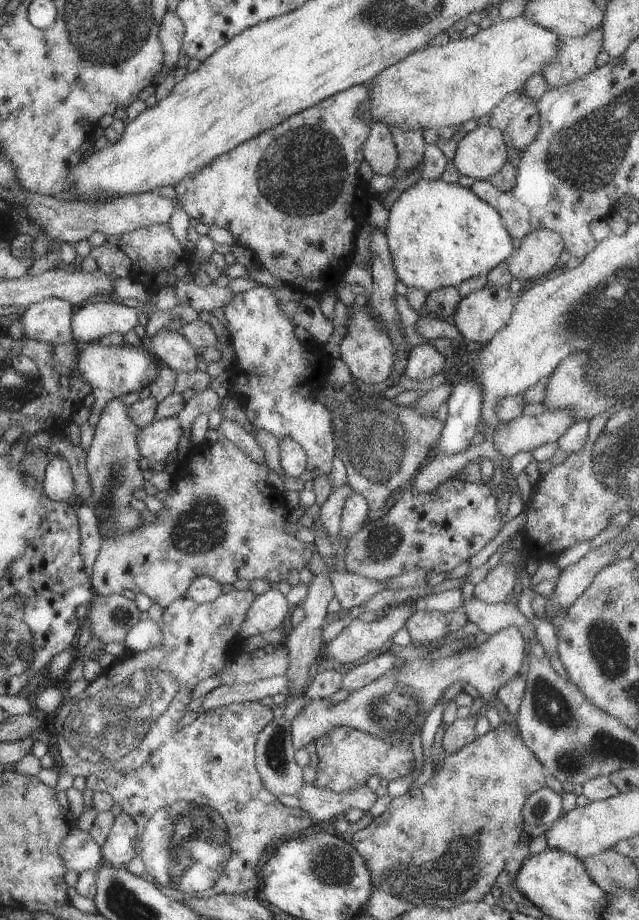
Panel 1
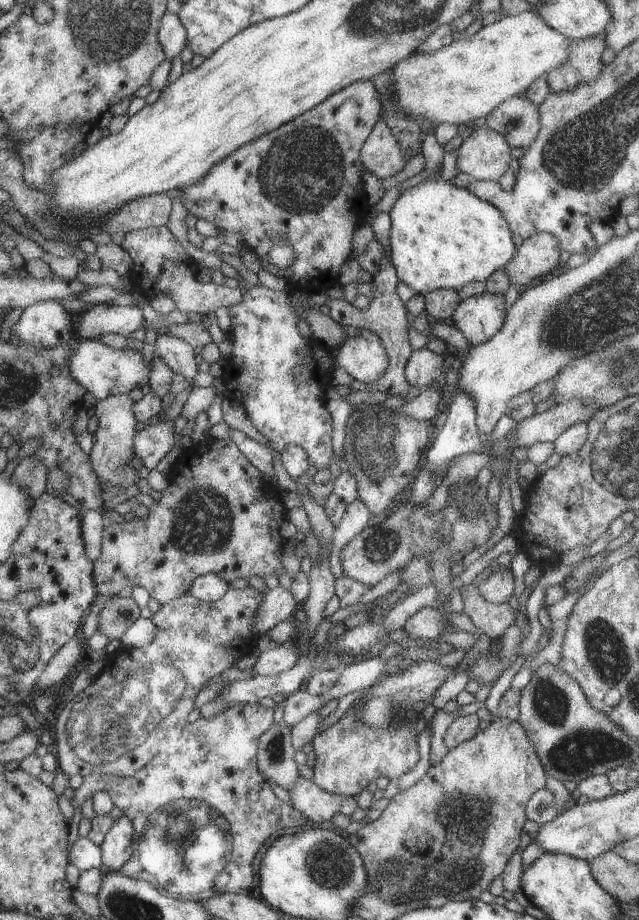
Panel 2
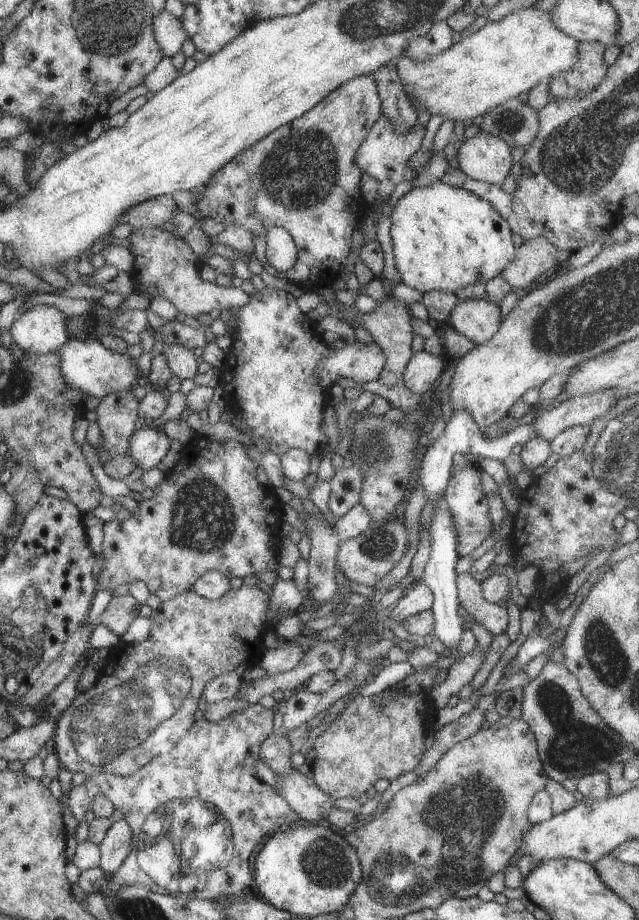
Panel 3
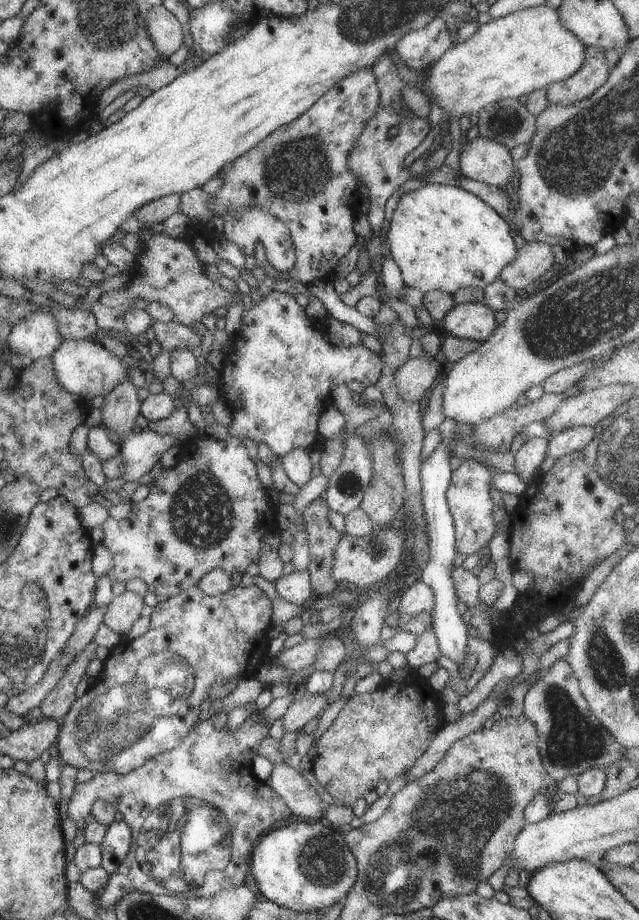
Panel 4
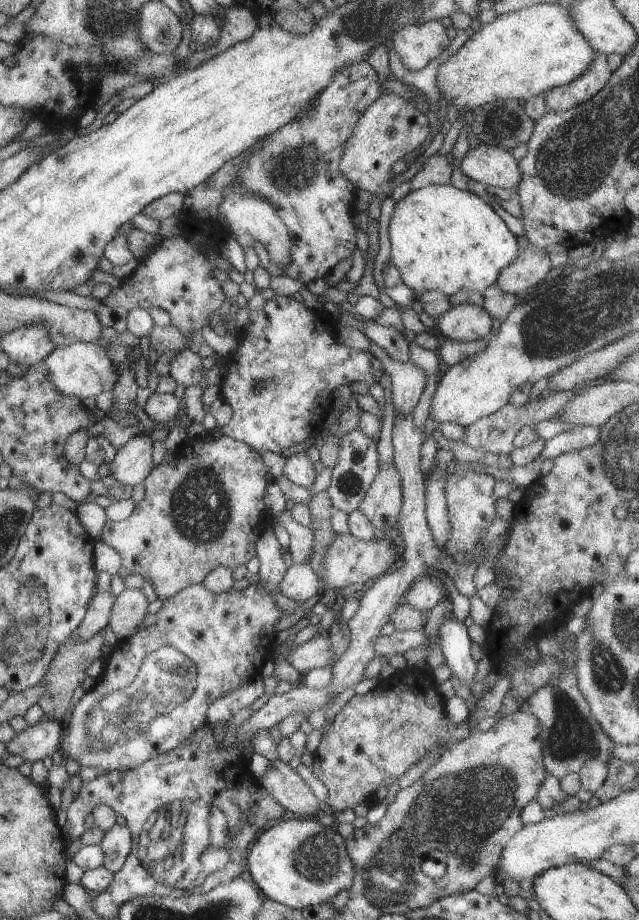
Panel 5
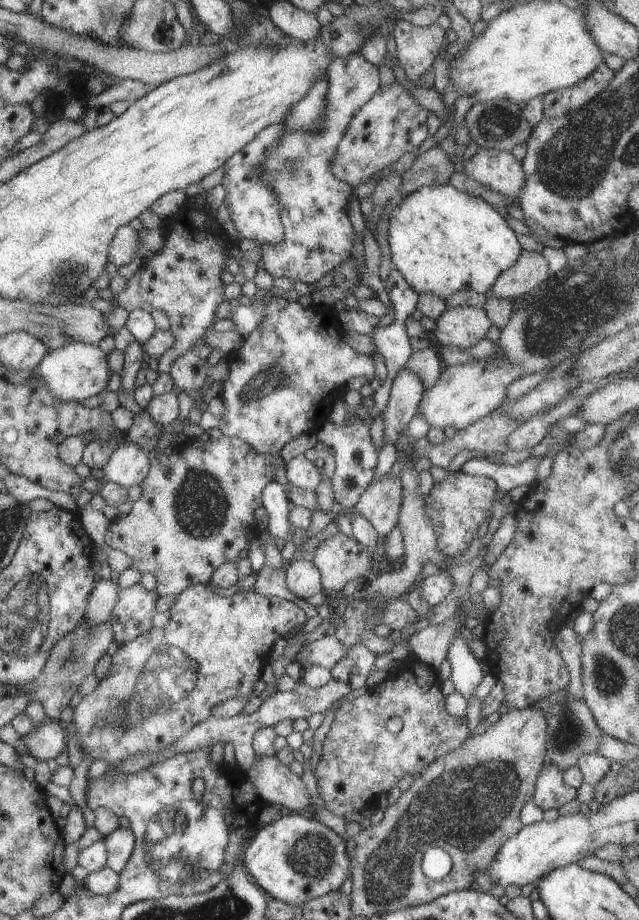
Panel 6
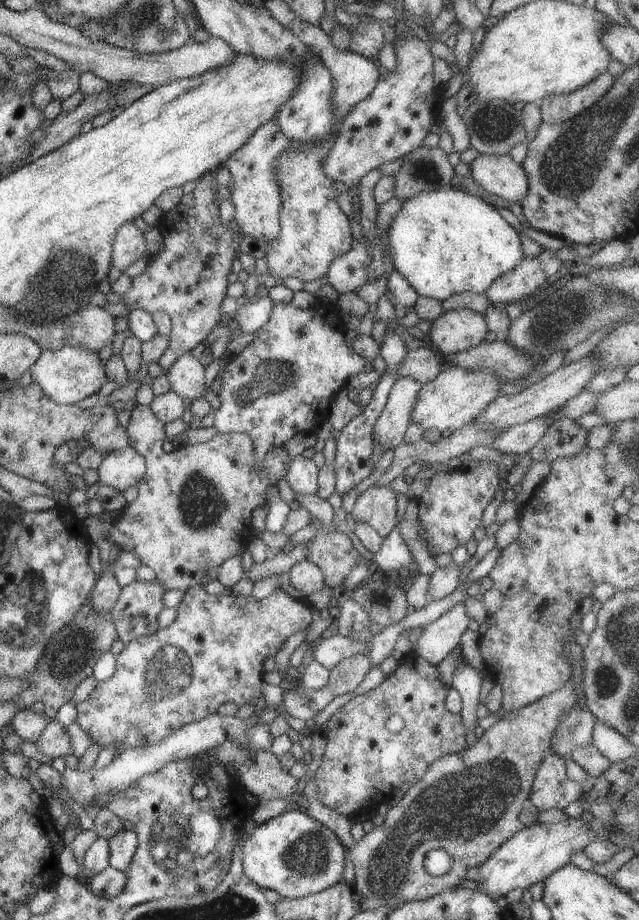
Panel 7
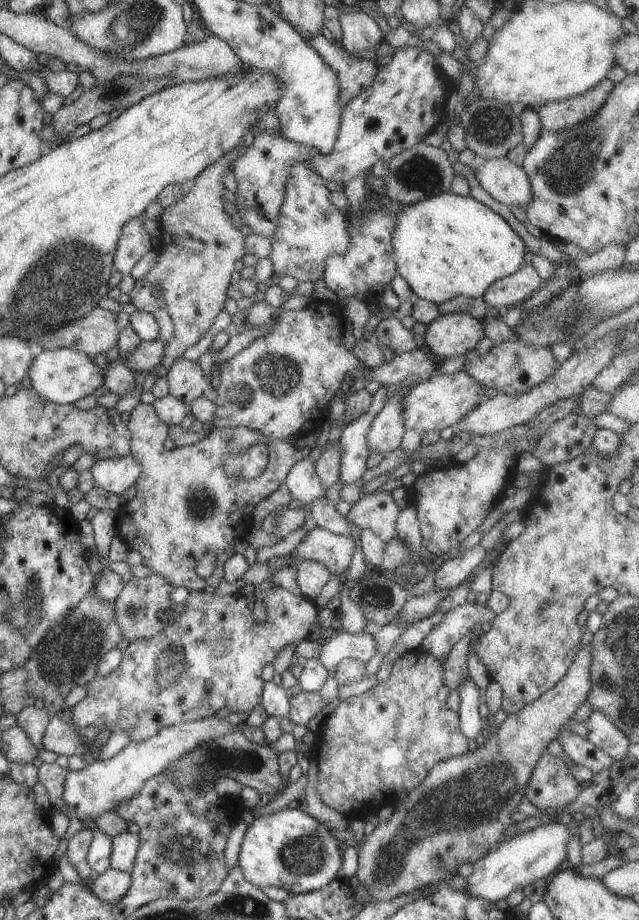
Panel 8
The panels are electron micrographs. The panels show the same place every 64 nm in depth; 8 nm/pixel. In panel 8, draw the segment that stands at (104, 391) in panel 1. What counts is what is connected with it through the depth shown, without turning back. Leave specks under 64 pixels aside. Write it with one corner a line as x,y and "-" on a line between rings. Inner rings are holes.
71,348
53,351
43,350
30,365
28,374
32,388
47,401
59,405
74,405
76,400
85,400
104,382
103,370
87,354

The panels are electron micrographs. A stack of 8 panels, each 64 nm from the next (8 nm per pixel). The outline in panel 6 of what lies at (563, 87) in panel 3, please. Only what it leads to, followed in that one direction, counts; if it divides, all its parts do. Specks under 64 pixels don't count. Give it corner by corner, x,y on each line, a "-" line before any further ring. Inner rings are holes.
604,62
600,63
579,83
568,88
547,92
543,97
543,114
546,117
558,118
583,107
607,86
615,72

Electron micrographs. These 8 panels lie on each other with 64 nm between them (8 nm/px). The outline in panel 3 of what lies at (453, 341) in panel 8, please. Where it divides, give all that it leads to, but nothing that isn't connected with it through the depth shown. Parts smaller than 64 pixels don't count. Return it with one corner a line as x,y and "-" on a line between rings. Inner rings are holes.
484,297
459,301
447,324
479,345
498,332
502,321
499,304

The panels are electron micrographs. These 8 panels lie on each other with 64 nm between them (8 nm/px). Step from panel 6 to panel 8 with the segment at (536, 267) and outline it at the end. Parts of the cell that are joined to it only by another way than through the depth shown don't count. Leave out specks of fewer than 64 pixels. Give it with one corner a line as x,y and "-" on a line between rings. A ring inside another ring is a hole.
523,263
516,272
495,280
482,298
492,313
503,313
529,299
543,281
532,263

